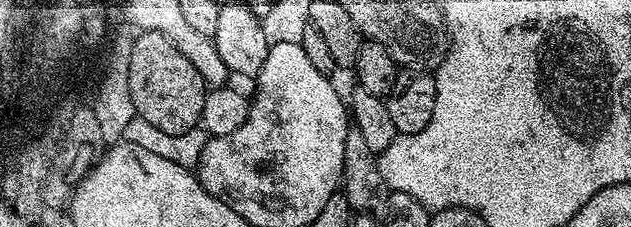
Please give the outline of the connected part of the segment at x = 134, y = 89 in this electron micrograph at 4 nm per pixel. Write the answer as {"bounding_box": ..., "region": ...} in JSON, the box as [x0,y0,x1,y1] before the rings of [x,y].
{"bounding_box":[129,30,207,133],"region":[[[147,30],[136,35],[129,48],[129,87],[136,117],[147,120],[163,132],[187,133],[201,120],[207,87],[195,72],[195,64],[179,52],[171,40],[159,32]]]}

